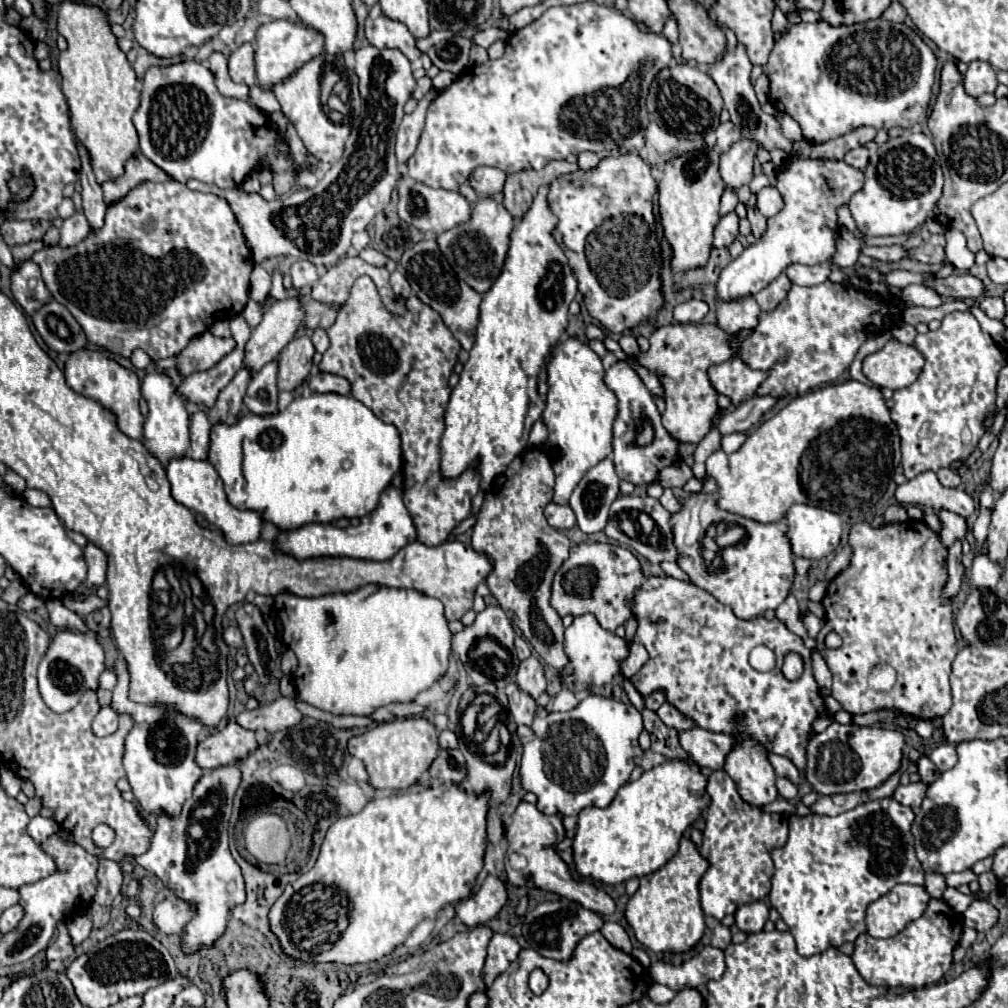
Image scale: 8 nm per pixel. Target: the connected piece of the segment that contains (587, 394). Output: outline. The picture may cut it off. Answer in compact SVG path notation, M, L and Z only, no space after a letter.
M567 338L555 348L555 356L547 364L547 406L543 410L543 422L549 428L547 444L559 450L559 456L551 456L557 476L553 502L567 504L573 488L583 474L597 462L611 454L613 420L617 416L617 396L603 382L605 370L601 358L577 338Z

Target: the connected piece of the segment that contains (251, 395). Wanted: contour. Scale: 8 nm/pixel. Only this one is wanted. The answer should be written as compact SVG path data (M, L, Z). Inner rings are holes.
M277 362L265 364L251 376L245 406L259 416L271 416L277 412Z

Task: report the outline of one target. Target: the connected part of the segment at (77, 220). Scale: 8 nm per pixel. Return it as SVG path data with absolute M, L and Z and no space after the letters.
M75 212L71 218L67 218L61 226L61 240L59 246L61 248L69 248L79 244L81 240L85 240L89 236L91 228L87 224L87 218L83 216L83 212Z

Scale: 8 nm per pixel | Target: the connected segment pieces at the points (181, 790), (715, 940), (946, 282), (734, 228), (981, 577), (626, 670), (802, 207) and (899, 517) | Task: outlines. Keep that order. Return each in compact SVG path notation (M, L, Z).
M123 658L115 660L113 664L119 682L113 690L111 708L119 714L127 712L133 716L135 726L125 740L125 756L123 766L127 770L127 780L135 800L143 814L161 816L167 814L171 818L181 814L183 802L191 796L197 780L201 778L203 770L195 764L195 748L199 744L201 724L197 720L187 720L187 716L179 716L179 712L171 712L171 708L151 708L145 704L133 704L127 696L129 690L129 676L127 676L127 662Z
M717 924L717 926L713 928L711 946L719 948L719 950L725 950L729 944L731 944L731 932L729 932L729 928L723 926L723 924Z
M951 274L951 276L943 278L943 280L937 280L933 276L933 278L929 278L925 282L925 286L933 288L941 296L951 296L951 298L959 298L959 300L979 298L985 292L985 284L979 278L971 276L971 274L963 274L963 276Z
M735 212L723 216L719 220L719 224L715 226L715 242L713 246L715 248L723 248L723 246L729 246L735 238L739 236L739 218Z
M979 554L971 568L971 584L975 586L995 586L1001 580L1003 566L989 560L987 556Z
M631 642L631 654L627 660L623 660L623 668L621 668L621 674L631 678L635 676L635 672L647 662L647 650L635 642Z
M795 156L787 162L787 166L777 174L775 188L785 200L785 208L767 220L767 232L753 246L747 246L739 258L727 264L717 280L717 298L721 302L739 300L751 296L765 286L769 286L789 264L823 264L835 252L835 236L837 236L837 208L847 204L851 194L863 188L863 172L855 168L847 168L843 160L795 160Z
M895 503L891 505L883 515L886 523L907 522L907 511L903 505Z

